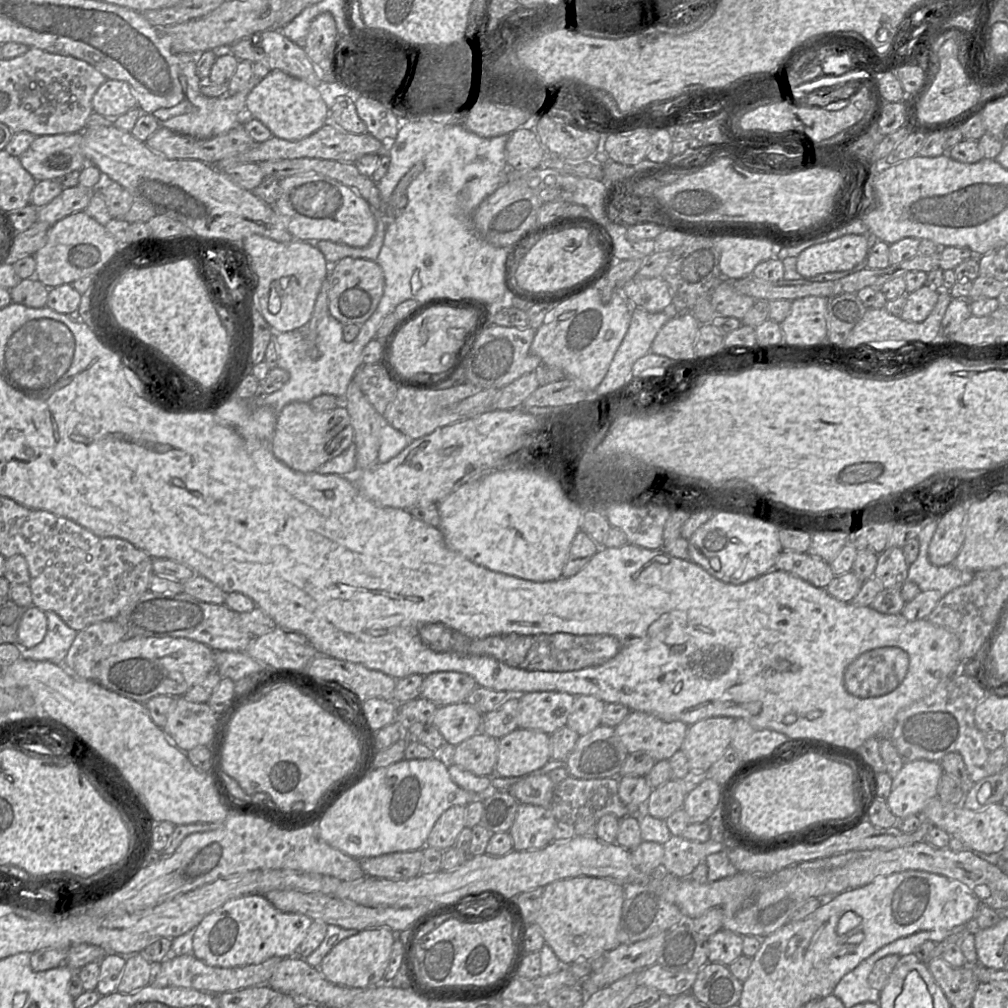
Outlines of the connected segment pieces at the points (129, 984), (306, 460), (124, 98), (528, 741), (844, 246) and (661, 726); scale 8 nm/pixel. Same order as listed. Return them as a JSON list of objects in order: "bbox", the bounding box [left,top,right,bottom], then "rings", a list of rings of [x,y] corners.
[{"bbox":[117,953,153,994],"rings":[[[141,953],[126,957],[126,964],[117,991],[130,994],[149,985],[153,979],[153,964]]]},{"bbox":[271,402,354,473],"rings":[[[291,402],[277,415],[271,440],[274,456],[292,470],[308,473],[340,455],[354,440],[354,431],[346,408],[341,405],[330,411],[315,411],[309,403]]]},{"bbox":[92,79,138,119],"rings":[[[106,79],[92,97],[94,112],[110,119],[138,106],[130,86],[121,80]]]},{"bbox":[495,728,551,777],"rings":[[[517,728],[498,740],[495,774],[524,777],[539,772],[551,760],[551,736],[539,730]]]},{"bbox":[797,234,872,277],"rings":[[[846,234],[814,244],[797,256],[797,271],[803,277],[852,269],[869,254],[872,237]]]},{"bbox":[615,711,688,761],"rings":[[[631,711],[615,731],[629,753],[645,751],[660,761],[669,760],[681,748],[688,727],[682,721],[668,722],[650,713]]]}]

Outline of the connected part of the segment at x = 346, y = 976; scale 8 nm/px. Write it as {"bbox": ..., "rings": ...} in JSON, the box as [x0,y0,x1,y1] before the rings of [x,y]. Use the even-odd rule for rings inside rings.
{"bbox":[319,928,395,988],"rings":[[[368,928],[358,931],[335,945],[322,959],[319,970],[330,982],[352,988],[367,988],[378,985],[384,979],[389,965],[395,932],[389,928]]]}

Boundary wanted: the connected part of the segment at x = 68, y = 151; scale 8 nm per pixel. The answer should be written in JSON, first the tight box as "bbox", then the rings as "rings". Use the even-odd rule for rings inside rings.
{"bbox":[19,133,88,181],"rings":[[[81,133],[36,136],[29,148],[19,156],[19,160],[36,181],[59,179],[88,164],[81,150]]]}

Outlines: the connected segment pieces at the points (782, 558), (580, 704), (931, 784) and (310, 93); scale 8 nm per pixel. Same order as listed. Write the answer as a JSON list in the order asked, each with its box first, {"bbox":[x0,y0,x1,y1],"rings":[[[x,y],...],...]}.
[{"bbox":[774,550,834,589],"rings":[[[782,550],[774,569],[791,573],[811,585],[823,589],[834,578],[830,564],[809,553]]]},{"bbox":[567,695,606,736],"rings":[[[592,695],[575,696],[567,724],[580,736],[585,735],[601,725],[601,718],[606,703]]]},{"bbox":[886,760,944,819],"rings":[[[915,760],[905,763],[892,780],[886,803],[898,819],[920,815],[927,804],[937,797],[944,771],[939,762]]]},{"bbox":[246,69,330,141],"rings":[[[275,69],[249,92],[246,98],[246,115],[261,121],[272,136],[297,141],[319,130],[327,122],[330,110],[323,89]]]}]

